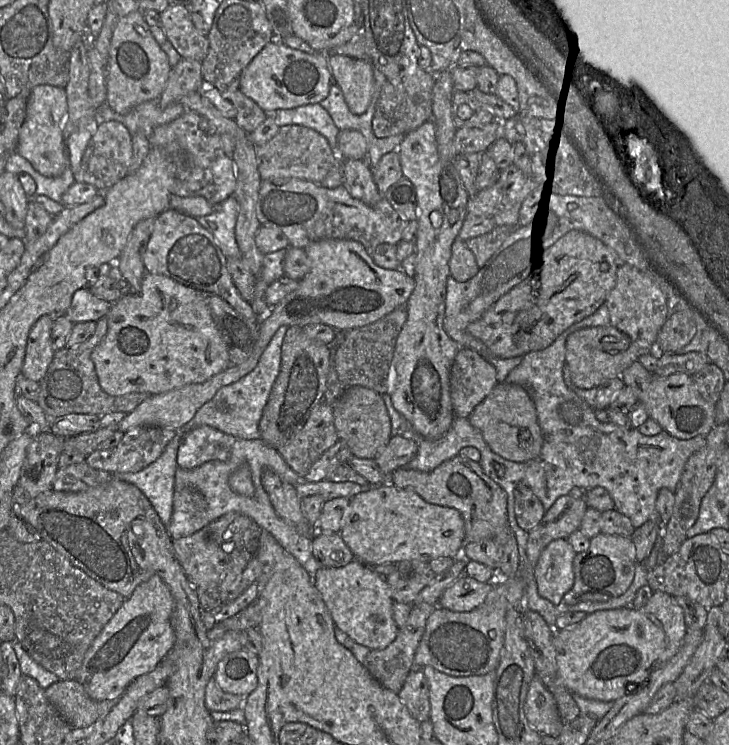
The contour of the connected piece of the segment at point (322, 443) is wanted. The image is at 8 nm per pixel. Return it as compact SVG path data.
M321 402L303 428L276 450L290 468L304 478L311 466L339 440L334 425L333 406Z

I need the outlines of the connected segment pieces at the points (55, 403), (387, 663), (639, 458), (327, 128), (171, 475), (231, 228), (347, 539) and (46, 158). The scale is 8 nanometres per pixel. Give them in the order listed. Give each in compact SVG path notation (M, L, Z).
M106 317L97 321L95 333L84 343L63 348L57 352L43 377L39 382L40 394L37 404L50 419L57 419L69 414L90 414L103 417L106 414L121 412L131 413L139 404L146 400L148 393L129 393L120 396L110 396L100 386L94 362L91 358L95 347L104 339L108 331Z
M427 603L411 605L412 610L406 624L399 628L395 640L383 650L371 650L364 662L364 667L386 689L398 694L414 666L414 656L425 632L426 622L438 607Z
M606 304L601 305L593 314L583 320L574 323L567 328L557 339L543 350L530 352L522 356L522 361L507 376L504 382L522 387L530 396L536 409L538 424L542 433L543 444L538 457L523 463L508 461L490 450L481 433L464 418L455 418L449 430L440 438L430 440L419 436L416 437L418 450L415 457L405 466L420 472L430 472L441 463L454 458L461 449L474 447L480 452L480 465L483 472L497 483L507 495L507 515L509 525L516 537L518 544L519 569L518 576L525 581L525 594L523 609L538 613L549 626L552 633L560 631L556 629L556 620L563 613L562 607L554 606L550 601L538 594L537 582L534 576L534 568L526 555L528 532L520 528L517 523L514 510L514 489L518 484L525 484L540 500L547 512L553 503L560 497L571 493L572 488L589 490L594 487L603 487L611 495L615 510L627 516L635 529L642 526L648 520L659 520L656 508L658 492L661 488L667 488L676 492L682 473L688 459L695 452L706 446L706 436L698 435L690 439L682 440L671 436L666 431L647 436L638 429L625 429L614 423L600 422L596 418L596 410L586 401L580 398L574 391L569 389L563 379L563 366L566 363L566 341L575 331L610 324L609 310Z
M319 103L277 109L276 112L274 119L277 126L296 124L314 129L328 140L330 147L334 151L337 151L337 136L340 130L328 111Z
M178 432L162 455L143 470L137 473L112 473L115 478L138 487L165 526L170 523L173 513L177 451L183 433Z
M234 196L227 198L206 216L196 218L216 240L217 245L227 258L242 258L235 236L238 217L238 202Z
M385 483L380 486L374 486L370 490L358 493L357 495L355 495L350 499L349 505L344 513L343 525L339 534L343 539L343 541L345 542L345 544L349 547L351 552L354 554L355 558L370 567L374 567L382 564L397 564L402 561L416 560L416 561L421 561L429 564L431 561L438 558L456 559L462 554L464 548L464 540L465 540L464 521L457 510L429 504L425 502L414 491L399 489L389 483Z
M38 85L33 88L27 102L26 118L20 129L17 152L43 176L58 177L65 170L67 156L64 152L64 126L67 116L67 96L64 88L51 85Z

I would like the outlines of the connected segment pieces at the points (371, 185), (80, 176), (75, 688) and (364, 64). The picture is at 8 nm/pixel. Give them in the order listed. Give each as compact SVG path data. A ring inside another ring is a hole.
M343 159L344 184L350 195L363 203L374 206L382 198L365 159Z
M118 121L104 122L88 143L80 169L74 174L75 181L93 185L99 192L105 192L128 175L132 161L133 143L128 129Z
M60 680L44 692L49 702L72 728L87 728L93 725L104 718L119 700L93 700L76 680Z
M333 54L328 56L328 62L349 110L356 115L365 113L374 92L374 66L371 61Z

